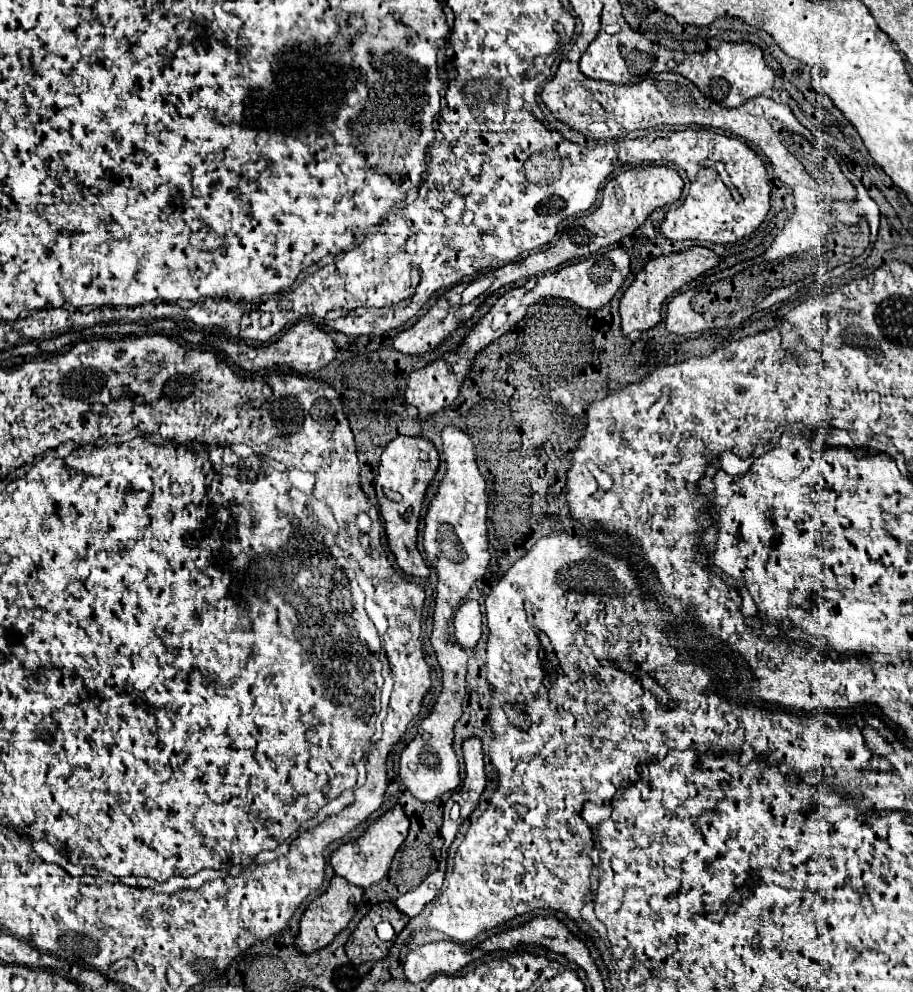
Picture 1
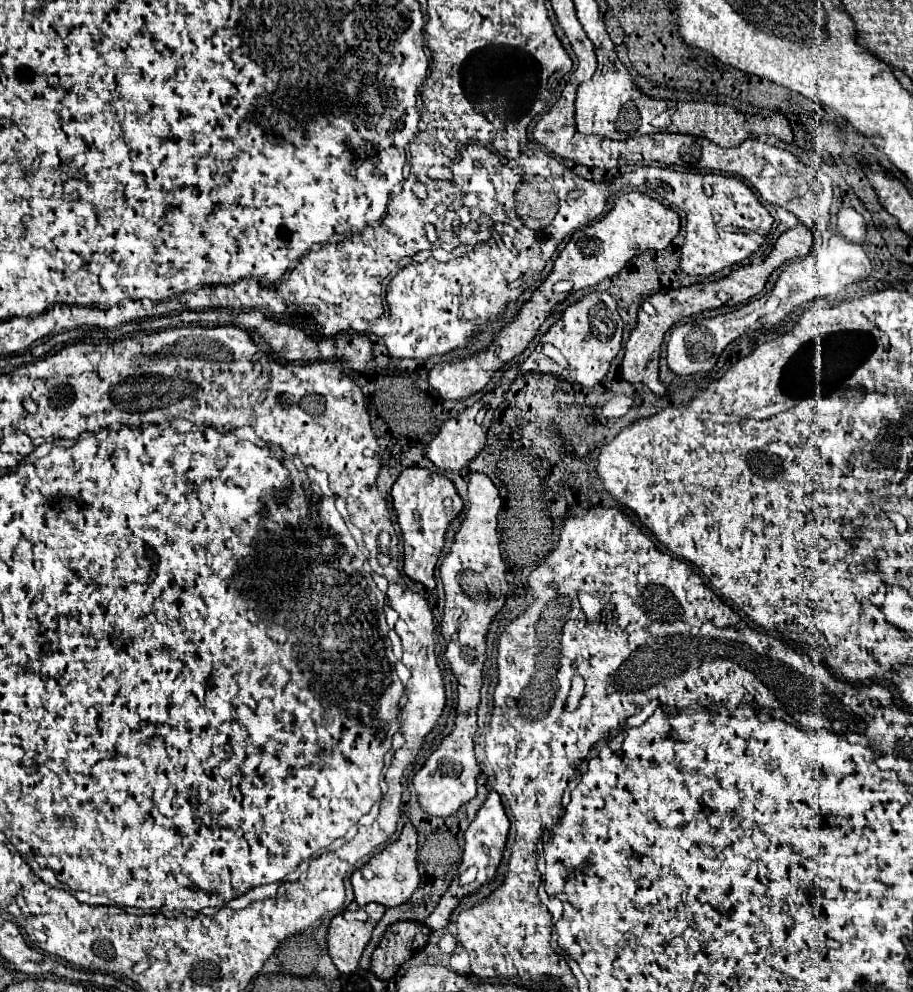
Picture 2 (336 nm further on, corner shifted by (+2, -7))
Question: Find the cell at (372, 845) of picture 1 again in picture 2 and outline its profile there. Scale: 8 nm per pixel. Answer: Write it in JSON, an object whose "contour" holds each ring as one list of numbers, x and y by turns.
{"contour":[[412,823,404,825,404,831,398,841,388,845,384,851,374,855,362,869,354,871,352,875,352,887,356,893,356,903,366,905,366,903,380,903,384,907,398,907,406,903,412,893,420,885,420,873,416,867,416,829]]}

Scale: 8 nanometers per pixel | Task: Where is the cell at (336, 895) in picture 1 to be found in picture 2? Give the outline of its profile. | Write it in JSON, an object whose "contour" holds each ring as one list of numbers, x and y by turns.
{"contour":[[370,903,364,907,370,915,368,923,346,921,342,915,336,915,328,929,328,951,334,965,342,973,352,973,358,967,358,961,372,937,376,923,382,919,386,907,378,903]]}

